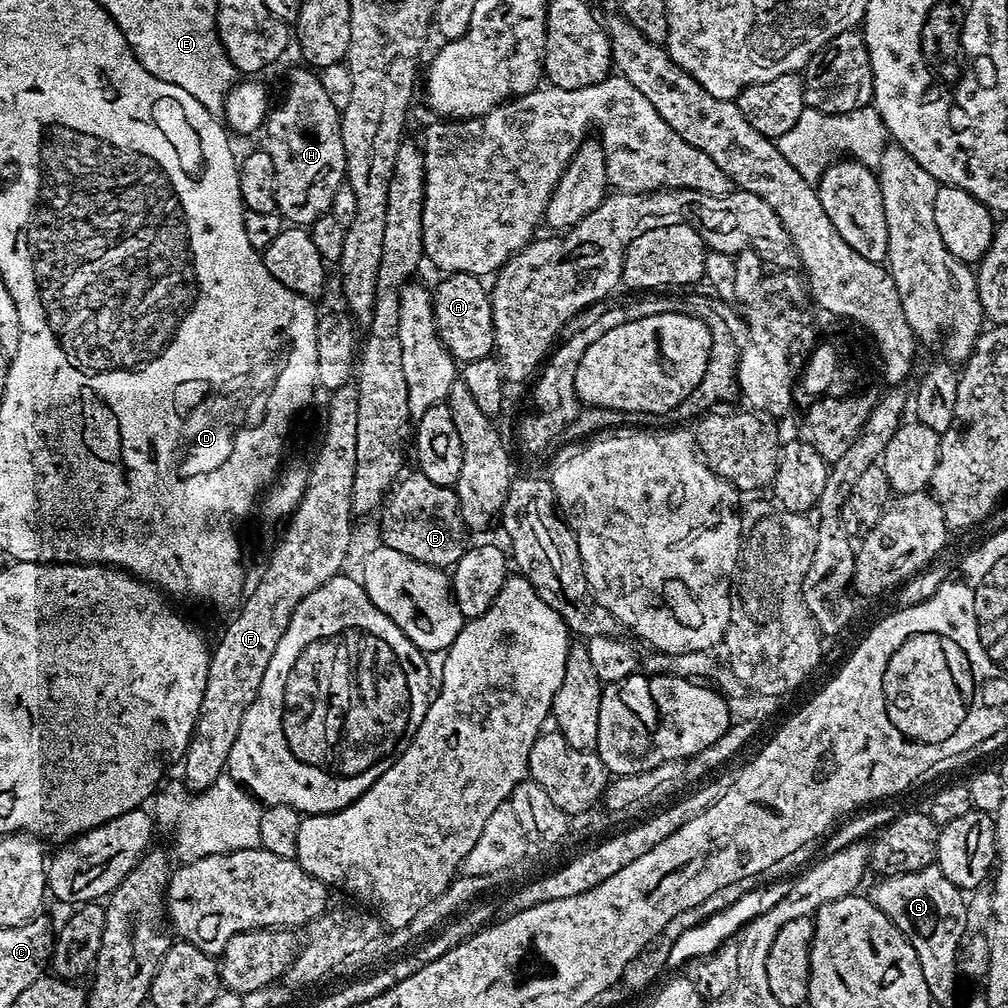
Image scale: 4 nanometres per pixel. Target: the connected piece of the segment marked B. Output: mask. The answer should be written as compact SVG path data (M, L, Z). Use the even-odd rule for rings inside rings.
M412 470L412 473L406 476L387 493L379 509L379 543L423 564L433 564L435 568L445 570L451 569L460 560L462 551L462 525L460 512L456 509L455 491L451 487L438 486L438 482L430 482L430 478L426 478L426 474L419 470Z

